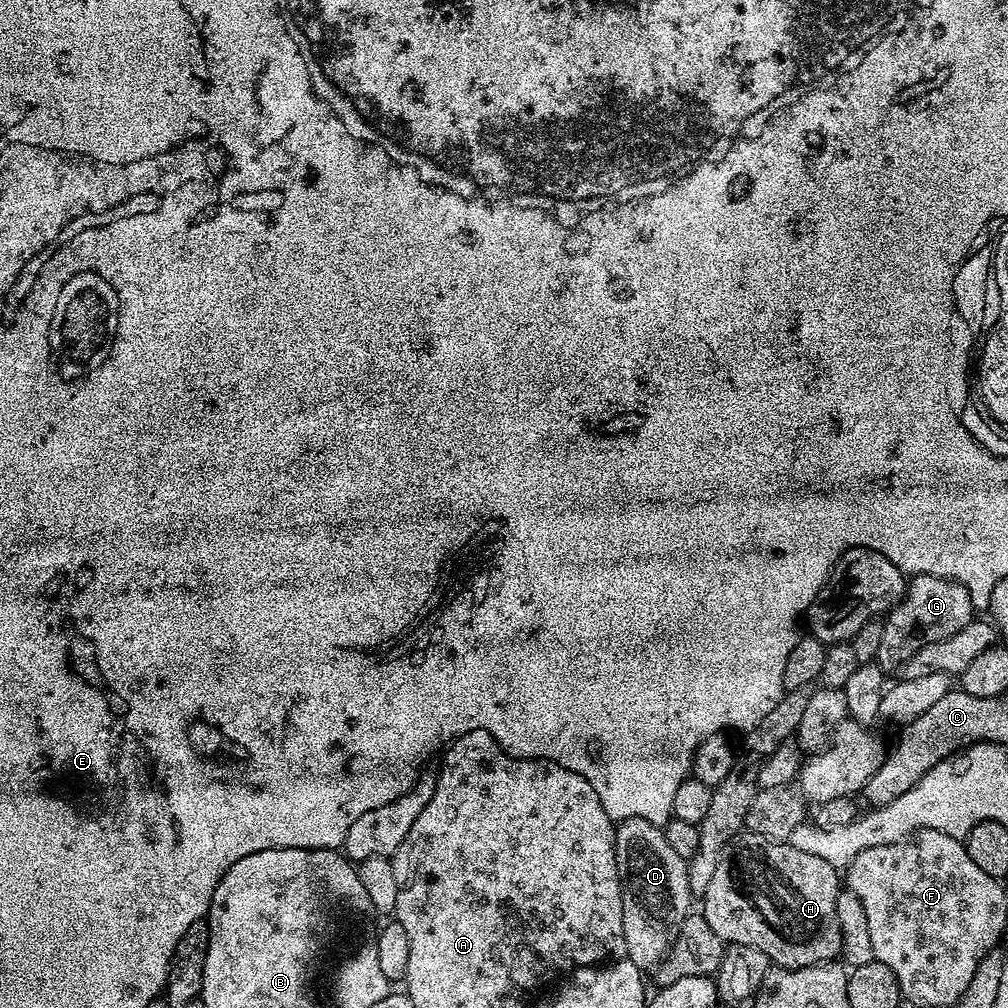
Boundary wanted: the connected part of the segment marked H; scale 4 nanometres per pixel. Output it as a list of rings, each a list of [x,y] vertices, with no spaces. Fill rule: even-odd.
[[[744,830],[728,843],[721,859],[716,862],[710,886],[702,898],[702,914],[710,930],[724,940],[725,945],[752,944],[762,950],[776,968],[805,968],[827,964],[841,955],[840,928],[836,925],[836,907],[842,891],[842,876],[817,855],[806,854],[788,842],[767,840]]]

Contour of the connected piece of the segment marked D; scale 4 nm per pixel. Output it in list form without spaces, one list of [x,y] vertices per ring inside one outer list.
[[[626,818],[615,825],[616,865],[622,886],[622,930],[626,930],[627,959],[642,970],[655,969],[672,948],[680,935],[682,922],[693,911],[694,897],[688,882],[688,865],[678,854],[674,854],[670,842],[666,842],[664,829],[659,824],[646,822],[646,818]]]

